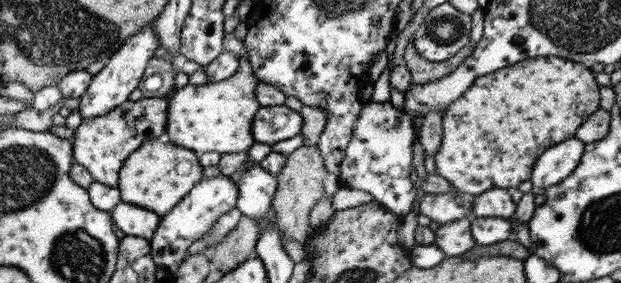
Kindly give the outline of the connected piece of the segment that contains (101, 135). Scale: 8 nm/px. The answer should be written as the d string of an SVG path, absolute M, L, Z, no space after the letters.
M142 97L137 101L128 100L94 119L82 119L74 129L73 158L76 164L85 167L93 181L118 187L119 171L126 158L146 140L166 134L168 98Z

